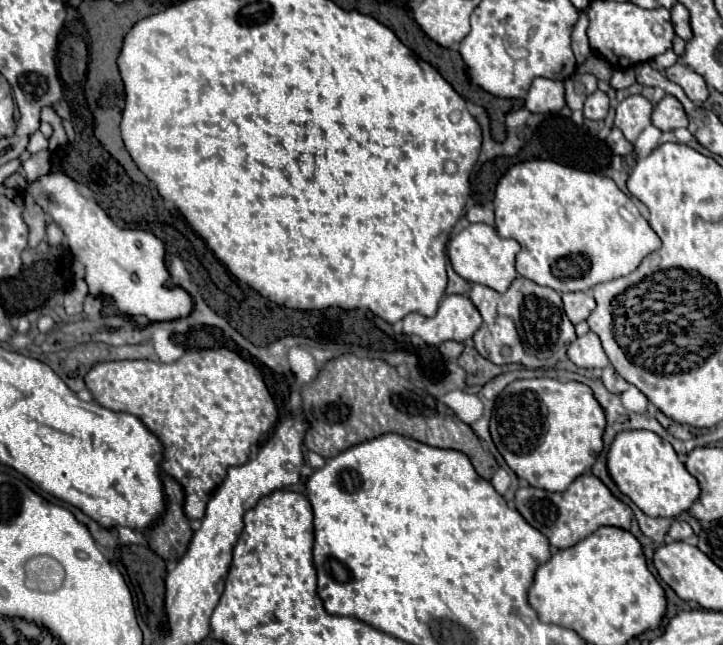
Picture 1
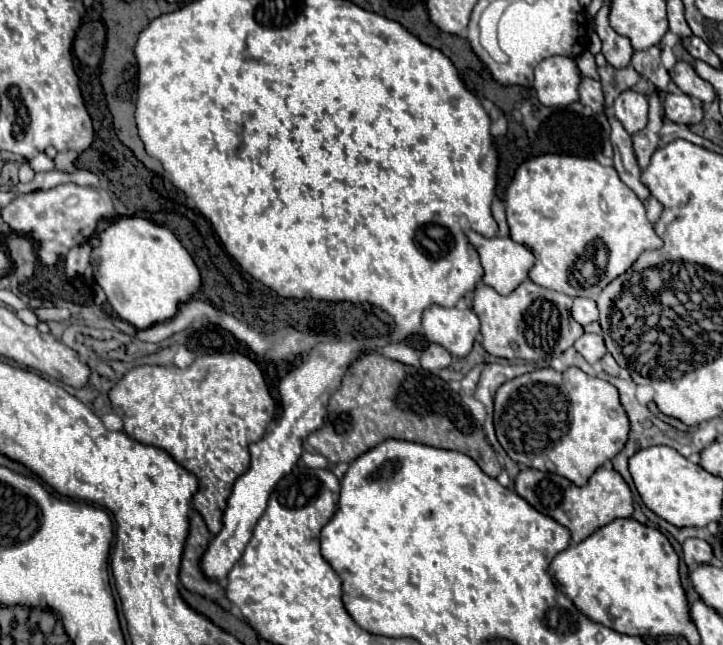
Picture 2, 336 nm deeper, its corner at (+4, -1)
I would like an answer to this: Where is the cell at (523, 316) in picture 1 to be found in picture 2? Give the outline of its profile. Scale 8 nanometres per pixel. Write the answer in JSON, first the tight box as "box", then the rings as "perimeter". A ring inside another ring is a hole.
{"box":[473,280,583,362],"perimeter":[[[531,280],[519,284],[509,296],[497,294],[491,286],[477,286],[473,298],[473,310],[481,320],[481,336],[483,348],[491,356],[499,358],[521,358],[529,362],[543,362],[551,356],[559,356],[583,334],[583,326],[579,326],[569,312],[565,294],[543,288]]]}

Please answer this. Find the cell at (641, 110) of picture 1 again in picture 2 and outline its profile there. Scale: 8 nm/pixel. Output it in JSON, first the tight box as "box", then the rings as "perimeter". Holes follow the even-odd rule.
{"box":[613,90,649,134],"perimeter":[[[625,90],[617,96],[617,100],[613,104],[613,112],[621,120],[623,128],[629,134],[635,134],[647,126],[649,104],[643,94],[637,94],[633,90]]]}

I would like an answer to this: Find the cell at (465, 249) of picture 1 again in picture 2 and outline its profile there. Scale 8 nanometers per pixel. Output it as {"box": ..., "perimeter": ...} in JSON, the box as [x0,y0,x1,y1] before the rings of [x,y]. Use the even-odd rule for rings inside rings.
{"box":[463,230,533,294],"perimeter":[[[463,230],[471,246],[477,250],[485,270],[483,282],[499,294],[511,294],[533,266],[533,254],[511,238],[485,238],[473,230]]]}

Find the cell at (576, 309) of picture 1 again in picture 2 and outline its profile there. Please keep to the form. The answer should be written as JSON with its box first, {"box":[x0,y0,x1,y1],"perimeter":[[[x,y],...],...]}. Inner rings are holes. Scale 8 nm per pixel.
{"box":[571,298,599,326],"perimeter":[[[575,298],[573,300],[573,308],[571,308],[571,316],[581,326],[587,326],[587,324],[595,322],[597,316],[599,316],[595,300],[593,298]]]}

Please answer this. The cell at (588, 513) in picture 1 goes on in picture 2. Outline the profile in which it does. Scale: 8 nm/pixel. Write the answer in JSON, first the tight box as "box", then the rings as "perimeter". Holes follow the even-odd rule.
{"box":[515,468,633,542],"perimeter":[[[525,468],[515,478],[515,492],[527,500],[537,512],[553,518],[571,532],[573,542],[585,540],[593,530],[617,520],[631,518],[633,514],[633,496],[627,482],[615,470],[597,468],[585,486],[575,486],[567,478],[551,472],[539,472]]]}

